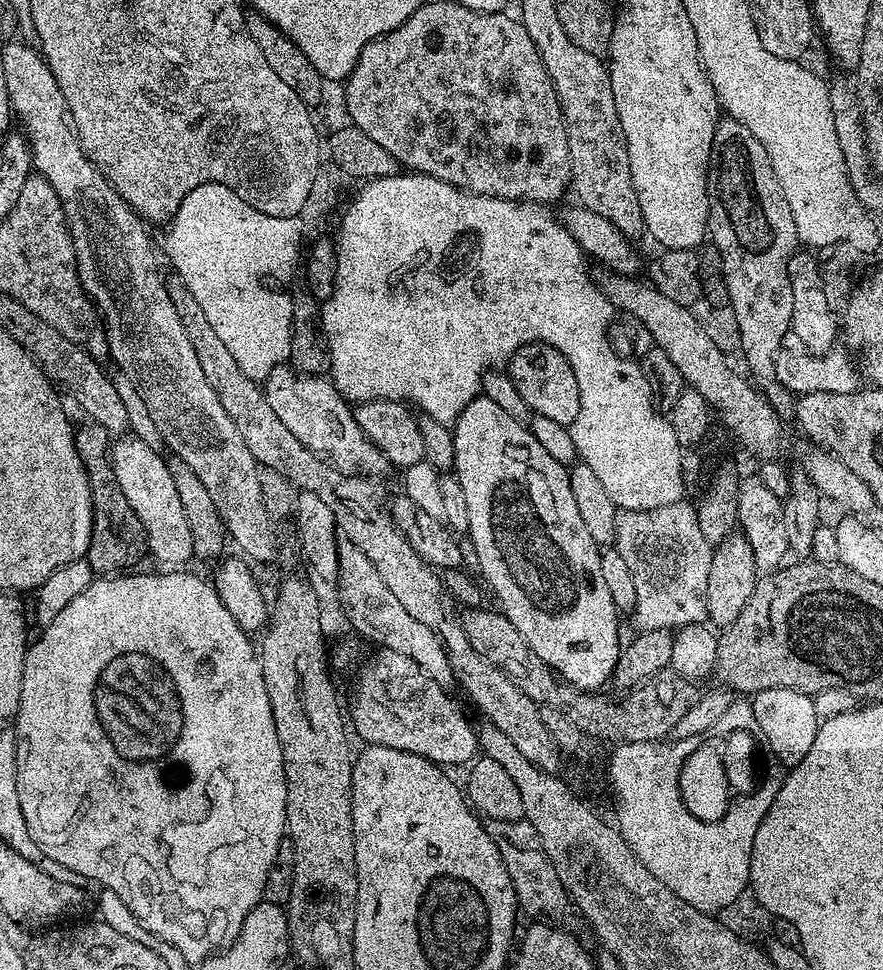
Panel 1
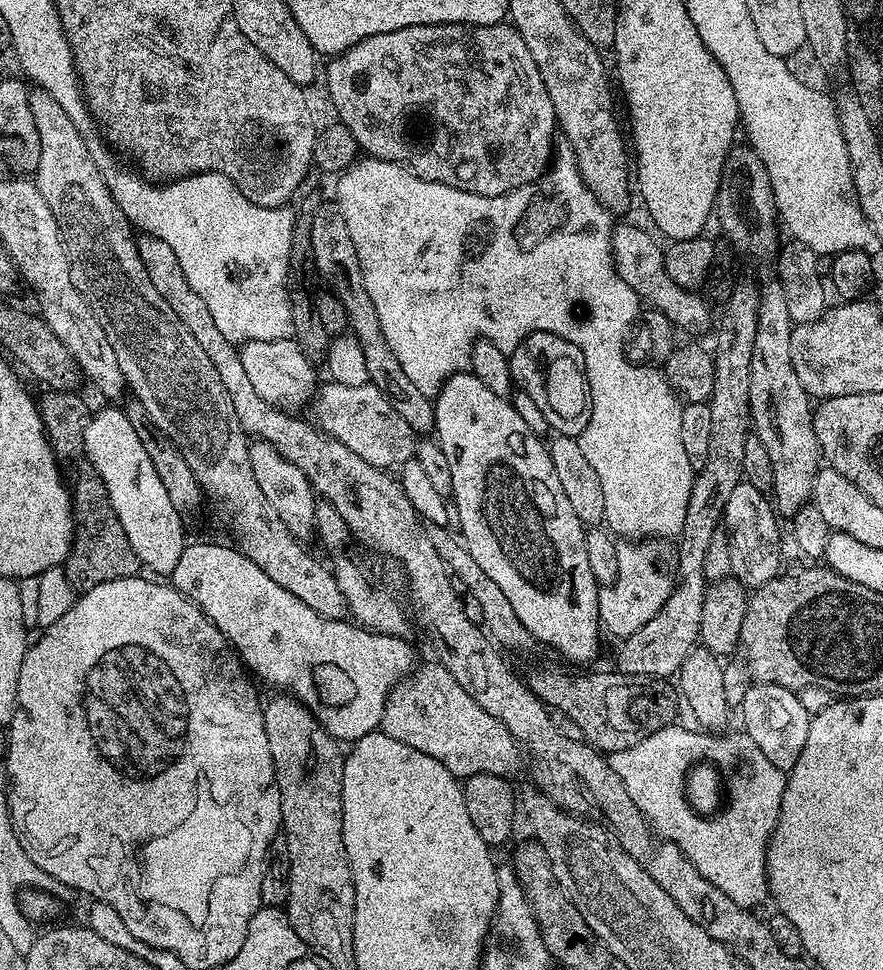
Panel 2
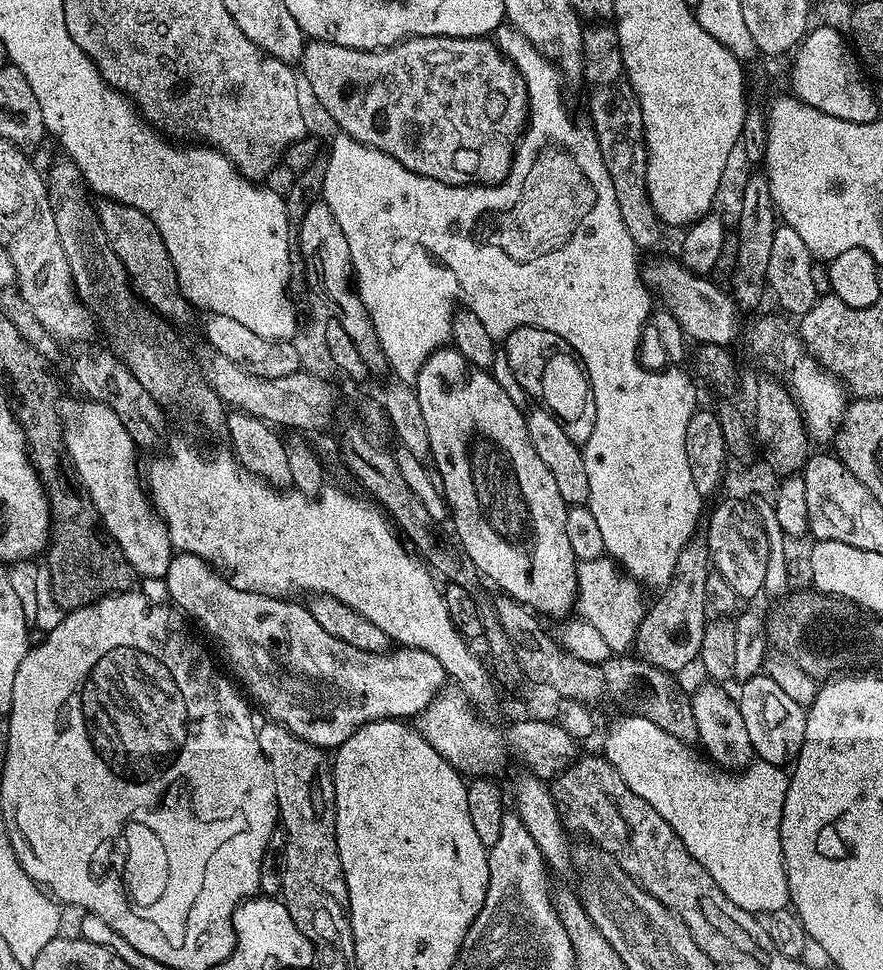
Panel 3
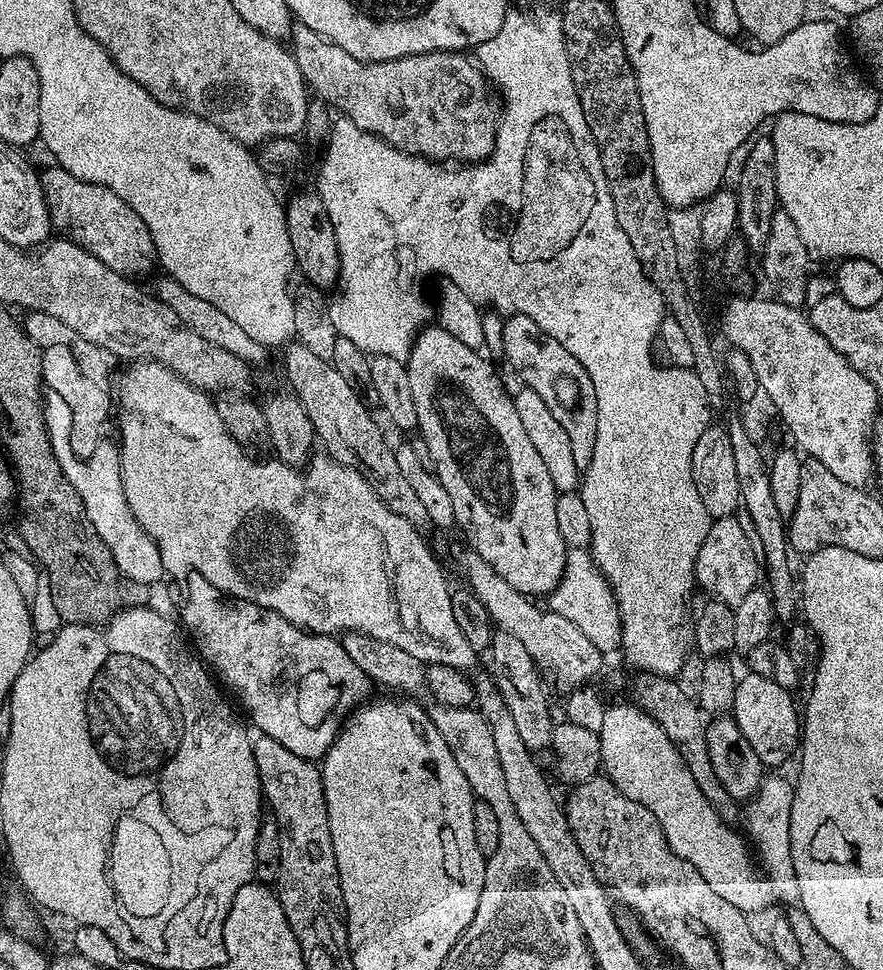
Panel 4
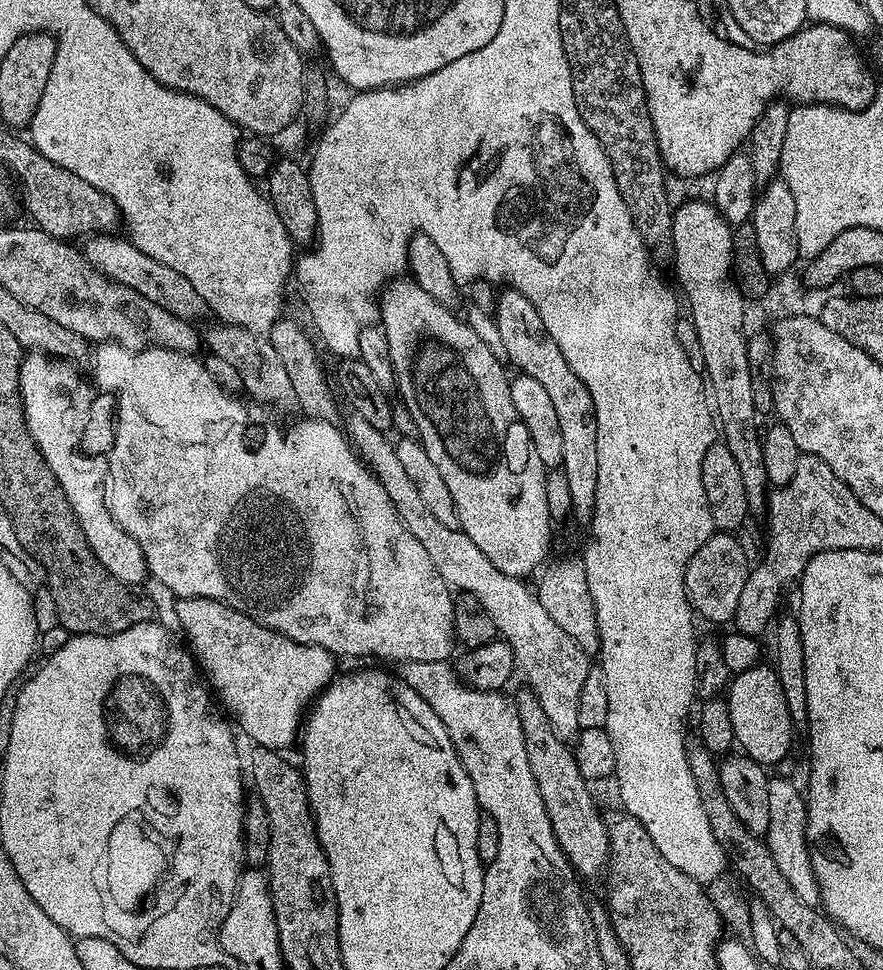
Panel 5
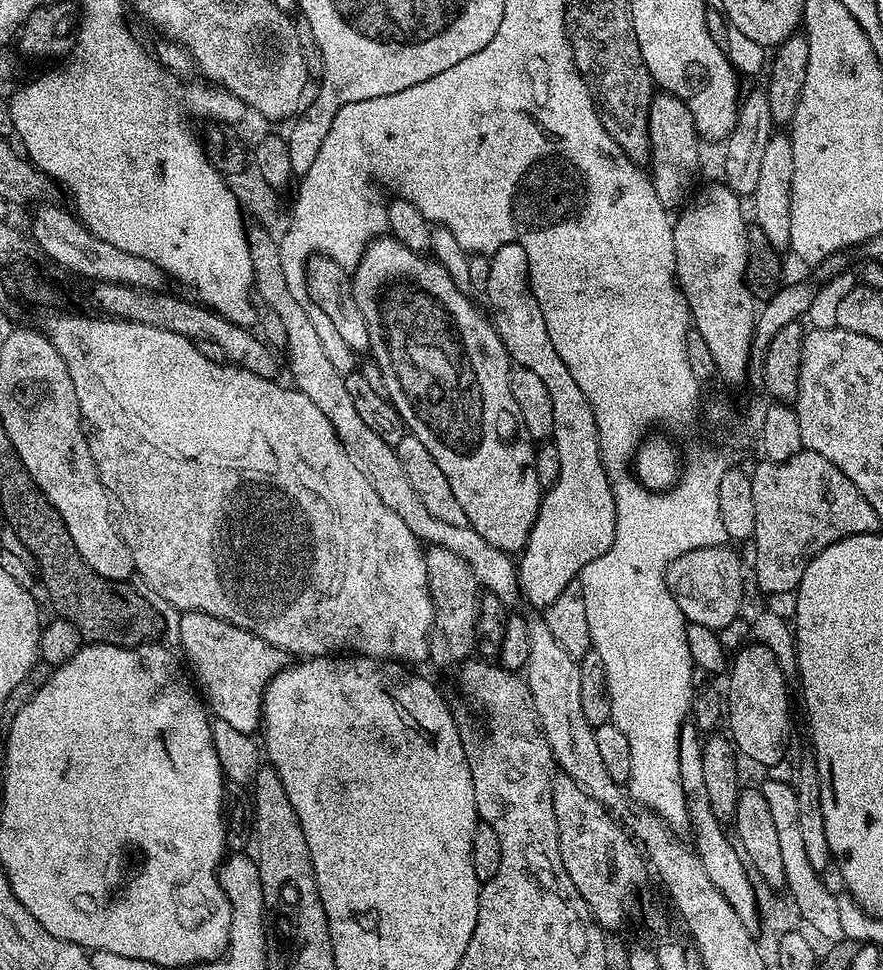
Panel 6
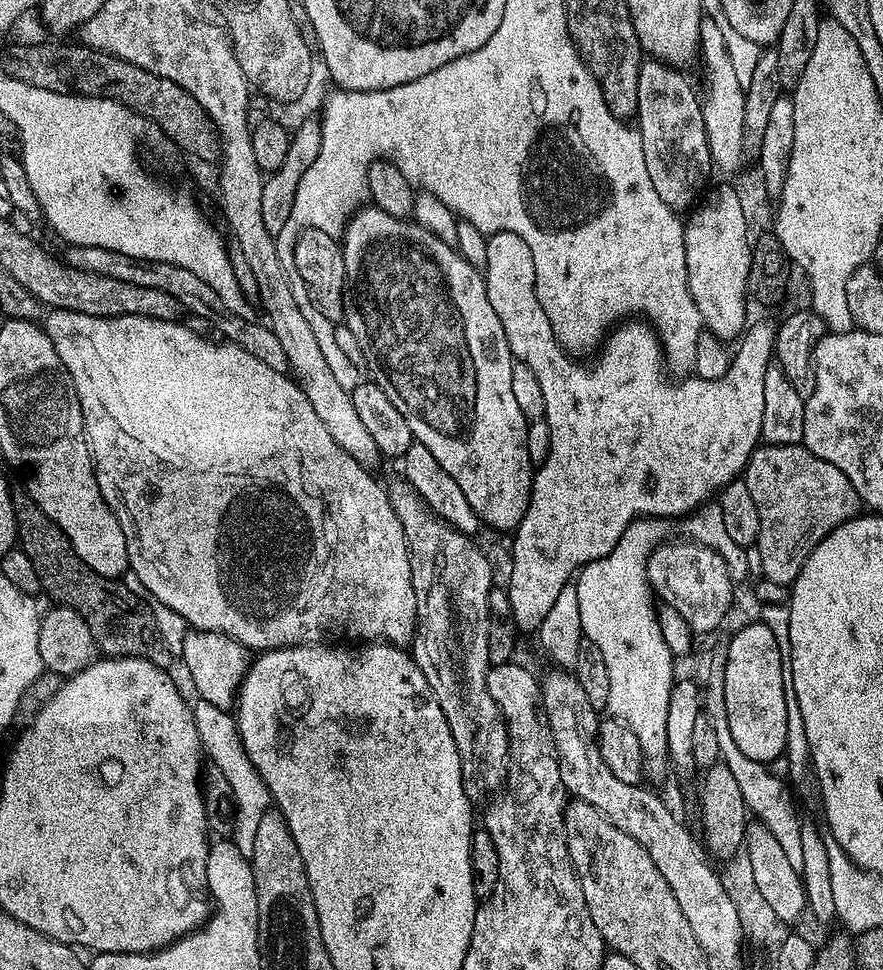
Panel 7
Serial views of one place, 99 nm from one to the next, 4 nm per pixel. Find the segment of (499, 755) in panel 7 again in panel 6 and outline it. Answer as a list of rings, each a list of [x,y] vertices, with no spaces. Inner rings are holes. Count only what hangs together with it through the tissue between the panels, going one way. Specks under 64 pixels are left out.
[[[429,547],[424,553],[424,561],[436,615],[432,624],[432,638],[428,641],[428,660],[440,668],[455,669],[476,652],[476,622],[482,589],[470,565],[462,562],[462,558],[450,550]]]

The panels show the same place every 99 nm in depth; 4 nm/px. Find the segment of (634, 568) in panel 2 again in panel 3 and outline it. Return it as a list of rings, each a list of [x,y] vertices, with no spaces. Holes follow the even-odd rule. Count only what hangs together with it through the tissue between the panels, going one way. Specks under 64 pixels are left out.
[[[601,558],[594,561],[579,561],[576,566],[578,590],[576,607],[579,619],[590,622],[602,639],[606,641],[609,653],[624,654],[636,643],[636,631],[644,621],[646,600],[641,585],[627,572],[621,570],[611,559]]]

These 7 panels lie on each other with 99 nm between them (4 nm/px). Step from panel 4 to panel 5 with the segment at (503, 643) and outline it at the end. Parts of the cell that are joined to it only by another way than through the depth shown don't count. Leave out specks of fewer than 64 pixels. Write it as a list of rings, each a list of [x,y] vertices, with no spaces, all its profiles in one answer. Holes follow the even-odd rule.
[[[531,690],[515,693],[518,718],[522,722],[522,734],[526,742],[526,758],[530,758],[530,770],[534,770],[534,782],[542,794],[546,814],[552,823],[552,833],[558,846],[568,858],[577,877],[601,875],[610,859],[608,826],[605,817],[600,817],[596,800],[592,797],[589,781],[585,780],[573,749],[556,735],[548,724],[542,706]]]

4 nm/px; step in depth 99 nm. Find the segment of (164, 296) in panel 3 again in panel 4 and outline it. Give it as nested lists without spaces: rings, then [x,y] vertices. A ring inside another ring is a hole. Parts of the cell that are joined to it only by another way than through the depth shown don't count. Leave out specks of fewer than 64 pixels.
[[[51,167],[40,172],[40,185],[48,203],[53,229],[69,228],[75,243],[85,252],[96,256],[123,276],[141,278],[152,267],[157,267],[154,238],[150,238],[146,222],[138,218],[136,211],[127,202],[118,198],[118,194],[114,194],[114,190],[104,184],[91,184],[74,178],[62,167]]]

